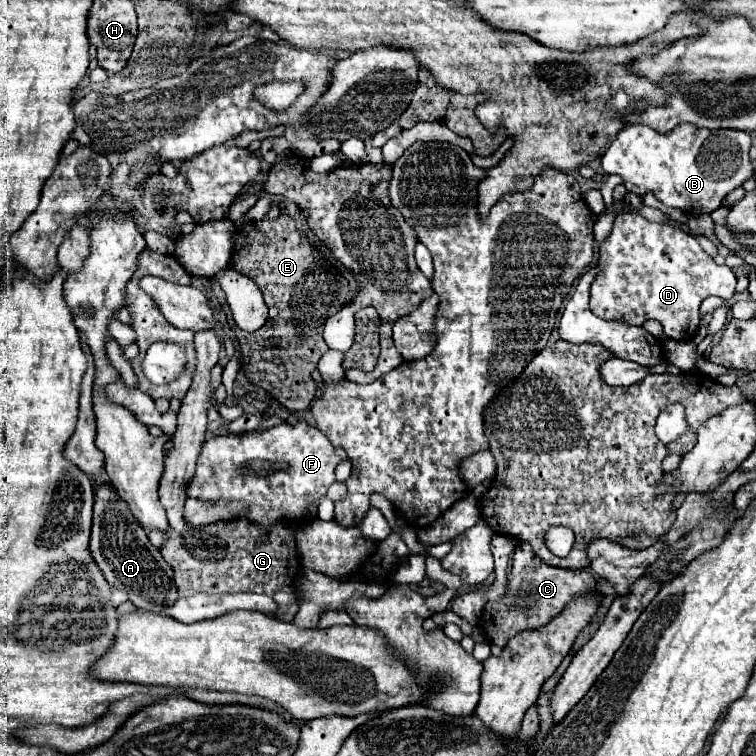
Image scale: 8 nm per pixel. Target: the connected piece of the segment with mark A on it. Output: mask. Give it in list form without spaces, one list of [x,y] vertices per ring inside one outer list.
[[[100,485],[96,489],[94,499],[94,519],[92,519],[92,537],[90,537],[90,551],[98,567],[102,569],[108,583],[116,589],[128,593],[128,599],[146,611],[166,611],[170,605],[176,603],[176,583],[174,583],[174,569],[164,561],[160,551],[148,541],[146,531],[130,517],[126,503],[114,493],[112,487]]]

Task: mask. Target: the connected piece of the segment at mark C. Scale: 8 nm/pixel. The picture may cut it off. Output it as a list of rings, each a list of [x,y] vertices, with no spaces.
[[[528,545],[516,547],[514,565],[508,575],[508,593],[516,595],[514,597],[516,601],[512,607],[504,605],[502,599],[496,603],[490,603],[478,621],[478,627],[482,629],[482,633],[486,633],[486,637],[490,637],[490,643],[496,643],[500,647],[504,647],[510,641],[510,637],[518,635],[520,631],[538,629],[542,625],[548,625],[576,597],[598,597],[600,595],[596,591],[596,581],[590,573],[550,567],[542,559],[534,557],[534,553],[530,553]]]

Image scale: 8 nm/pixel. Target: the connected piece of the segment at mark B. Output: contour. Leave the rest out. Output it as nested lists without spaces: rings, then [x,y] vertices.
[[[630,125],[616,135],[600,161],[604,173],[620,175],[628,191],[638,195],[654,191],[664,205],[678,207],[686,215],[704,215],[716,211],[730,191],[754,177],[750,145],[750,133],[746,131],[716,129],[710,133],[710,129],[680,125],[674,133],[660,135],[646,125]]]

